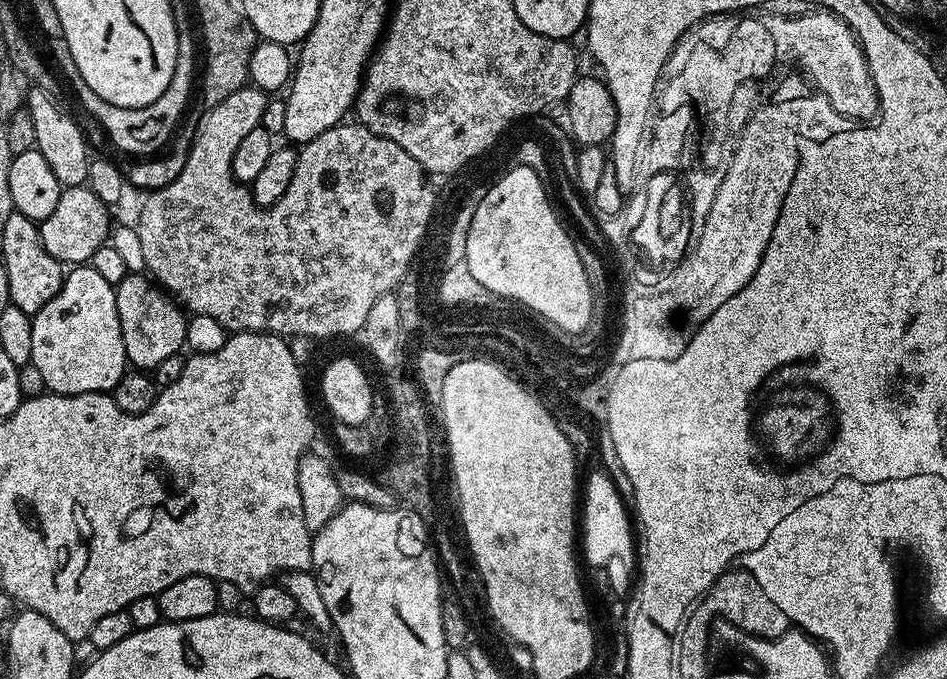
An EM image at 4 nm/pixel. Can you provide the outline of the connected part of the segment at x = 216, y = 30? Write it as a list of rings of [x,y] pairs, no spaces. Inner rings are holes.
[[[235,3],[232,4],[204,4],[200,8],[200,20],[198,16],[202,48],[203,51],[204,48],[208,51],[202,56],[203,103],[208,106],[222,102],[222,98],[230,98],[230,94],[240,92],[243,84],[249,83],[250,54],[256,48],[258,37],[252,23],[244,17],[243,11]]]

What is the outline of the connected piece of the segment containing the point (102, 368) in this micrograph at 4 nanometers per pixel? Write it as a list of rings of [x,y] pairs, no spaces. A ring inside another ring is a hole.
[[[76,266],[65,275],[62,290],[42,306],[32,317],[32,333],[34,334],[34,350],[31,367],[36,368],[38,375],[44,379],[49,393],[61,396],[86,394],[87,392],[111,393],[117,382],[124,376],[128,358],[123,346],[120,329],[118,306],[116,305],[116,289],[98,270],[90,266]]]

